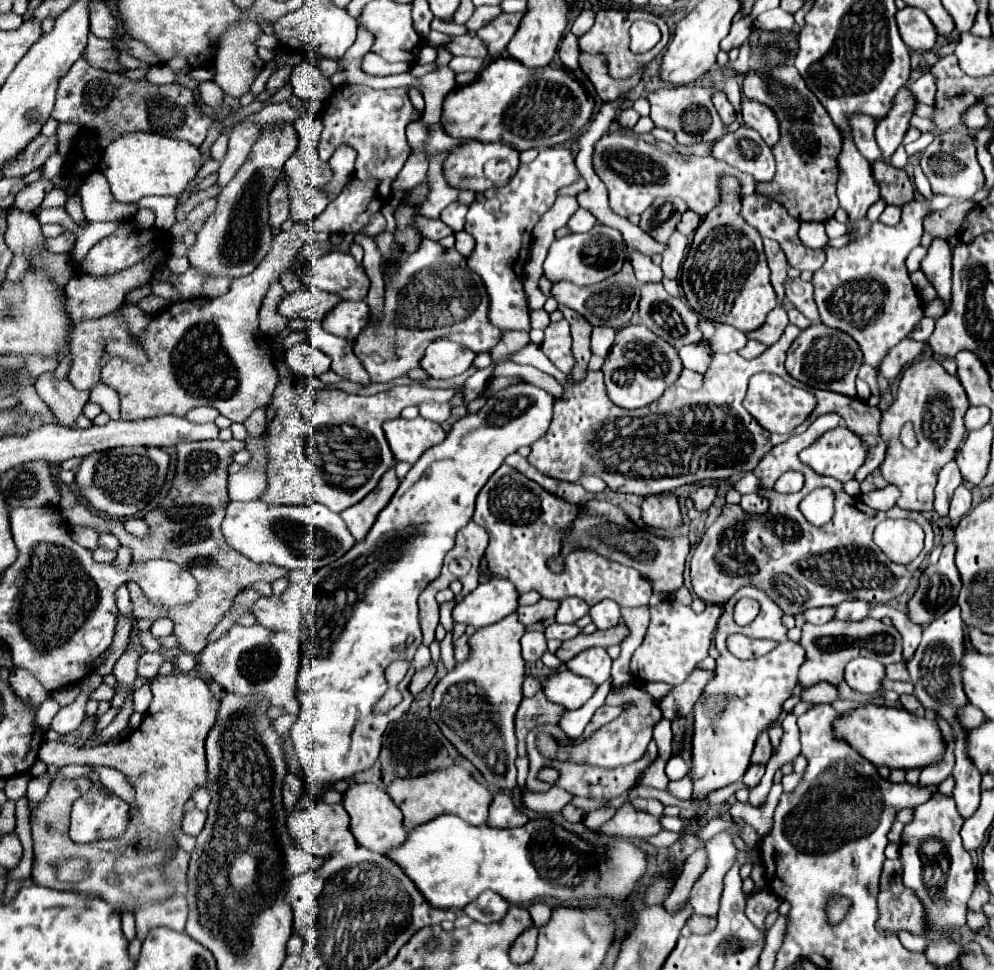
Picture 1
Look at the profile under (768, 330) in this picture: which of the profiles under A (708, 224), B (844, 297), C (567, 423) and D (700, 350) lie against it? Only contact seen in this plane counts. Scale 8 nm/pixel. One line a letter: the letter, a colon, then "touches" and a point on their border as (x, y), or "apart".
A: touches (764, 320)
B: apart
C: touches (780, 336)
D: apart

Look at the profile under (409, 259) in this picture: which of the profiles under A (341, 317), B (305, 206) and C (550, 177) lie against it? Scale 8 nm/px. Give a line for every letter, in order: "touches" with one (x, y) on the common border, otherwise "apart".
A: touches (362, 330)
B: apart
C: touches (486, 293)

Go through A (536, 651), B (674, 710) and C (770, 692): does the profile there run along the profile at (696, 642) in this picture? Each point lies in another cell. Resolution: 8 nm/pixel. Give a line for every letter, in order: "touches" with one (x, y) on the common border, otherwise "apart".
A: apart
B: touches (685, 679)
C: touches (715, 629)

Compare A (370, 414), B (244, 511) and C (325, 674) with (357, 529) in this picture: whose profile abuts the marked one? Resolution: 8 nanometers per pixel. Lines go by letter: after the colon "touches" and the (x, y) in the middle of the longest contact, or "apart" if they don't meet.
A: touches (369, 493)
B: touches (347, 527)
C: touches (379, 513)

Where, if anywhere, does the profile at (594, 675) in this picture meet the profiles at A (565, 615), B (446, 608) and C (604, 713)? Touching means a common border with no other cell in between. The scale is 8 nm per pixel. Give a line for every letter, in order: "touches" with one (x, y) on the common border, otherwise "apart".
A: apart
B: apart
C: apart

